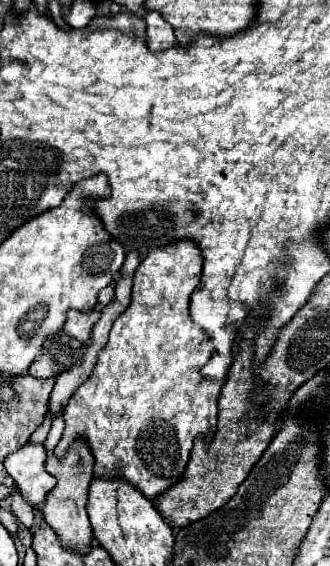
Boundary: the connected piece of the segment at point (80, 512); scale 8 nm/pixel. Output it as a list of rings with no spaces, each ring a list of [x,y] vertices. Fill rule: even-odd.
[[[78,438],[66,452],[66,456],[60,460],[56,458],[56,454],[48,452],[46,458],[46,472],[52,474],[58,482],[52,488],[50,496],[46,498],[46,502],[42,504],[42,514],[44,520],[58,532],[60,540],[64,546],[70,548],[78,548],[78,550],[86,550],[94,536],[92,536],[92,526],[88,522],[88,514],[86,514],[86,500],[88,500],[88,484],[94,478],[94,456],[90,452],[90,446],[86,444],[86,440]]]

